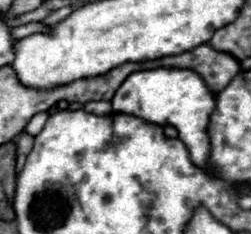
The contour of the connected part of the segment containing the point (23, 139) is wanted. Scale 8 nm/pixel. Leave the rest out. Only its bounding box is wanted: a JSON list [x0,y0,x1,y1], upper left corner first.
[16,131,34,171]

